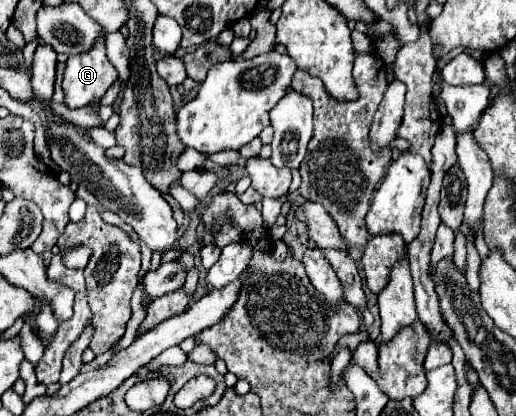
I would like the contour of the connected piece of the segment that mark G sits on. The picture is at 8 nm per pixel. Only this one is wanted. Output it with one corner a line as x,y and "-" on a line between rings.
100,38
90,52
68,58
62,80
64,104
72,110
84,108
100,100
116,80
118,74
114,72
114,66
106,56
106,48

